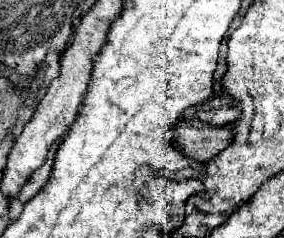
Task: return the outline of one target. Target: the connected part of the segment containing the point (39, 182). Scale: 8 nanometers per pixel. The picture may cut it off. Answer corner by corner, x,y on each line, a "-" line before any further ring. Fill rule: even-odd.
60,140
50,148
46,162
32,174
32,178
30,178
30,180
26,182
26,186
20,190
20,196
18,196
20,202
28,202
28,200
46,184
46,180
50,178
50,170
52,170
52,162
54,162
54,154
56,154
56,148
58,148
58,146
60,146

